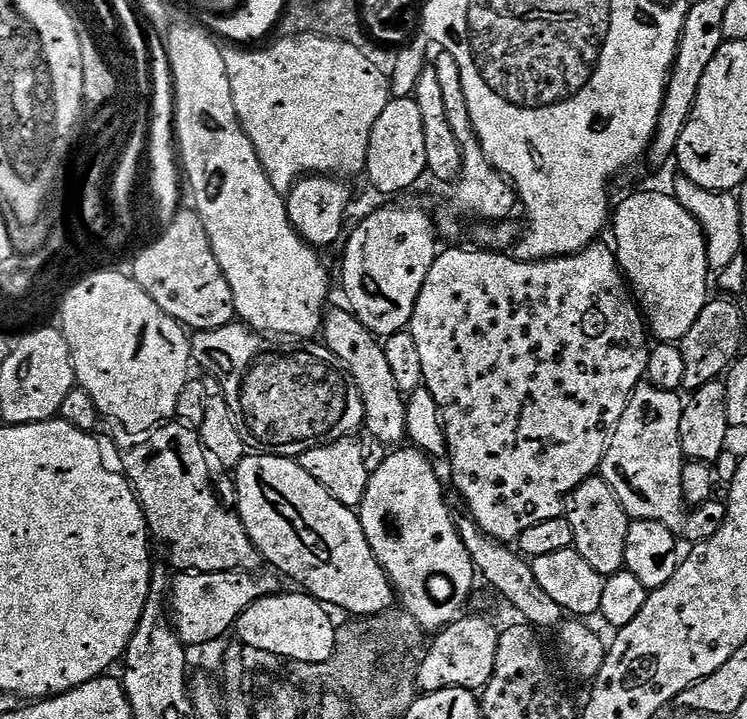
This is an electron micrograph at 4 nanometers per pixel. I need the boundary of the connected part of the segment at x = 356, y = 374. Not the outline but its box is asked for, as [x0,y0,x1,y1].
[322,307,407,446]

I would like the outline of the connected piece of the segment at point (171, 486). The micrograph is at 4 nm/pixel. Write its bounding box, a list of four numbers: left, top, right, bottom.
[124,422,262,572]

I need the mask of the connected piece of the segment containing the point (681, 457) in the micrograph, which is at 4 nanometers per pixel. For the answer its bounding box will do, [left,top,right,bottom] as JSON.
[599,383,716,537]

